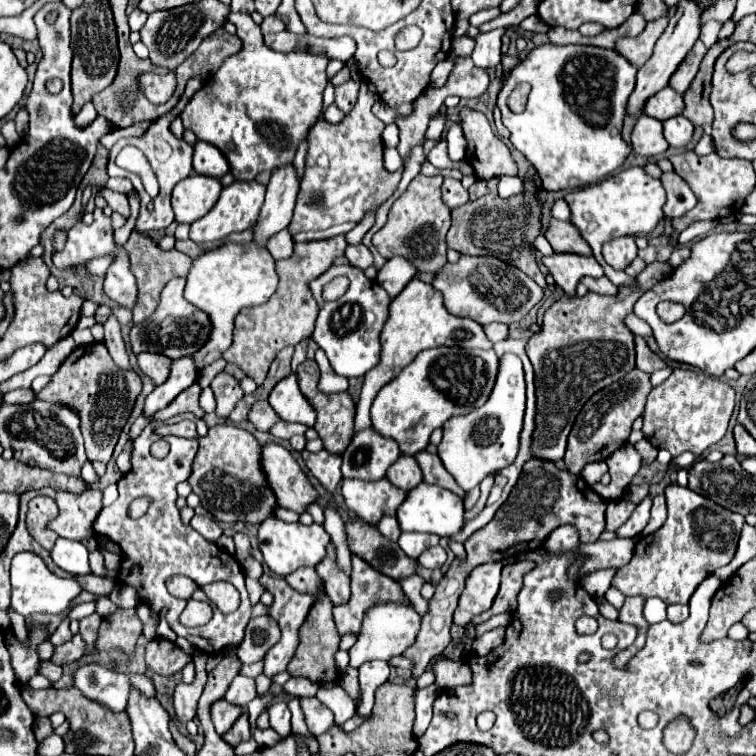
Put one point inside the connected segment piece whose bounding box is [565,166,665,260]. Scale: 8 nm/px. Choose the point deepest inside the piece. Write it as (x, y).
(630, 202)

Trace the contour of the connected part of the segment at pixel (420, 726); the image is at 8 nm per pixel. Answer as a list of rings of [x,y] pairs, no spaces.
[[[433,684],[429,688],[421,688],[415,694],[415,724],[413,724],[413,734],[419,738],[425,734],[425,728],[431,722],[431,706],[433,700],[439,696],[439,688]]]

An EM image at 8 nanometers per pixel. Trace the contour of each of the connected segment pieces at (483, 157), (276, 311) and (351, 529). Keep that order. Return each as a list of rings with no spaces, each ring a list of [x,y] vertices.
[[[465,108],[461,110],[461,118],[467,148],[473,150],[471,166],[475,174],[485,182],[495,176],[517,176],[517,164],[509,148],[493,134],[485,114]]]
[[[345,234],[335,238],[319,240],[319,242],[301,242],[295,244],[295,254],[287,260],[277,260],[277,276],[279,286],[277,292],[261,306],[243,308],[235,318],[233,344],[223,352],[223,358],[231,364],[237,364],[243,372],[247,372],[257,384],[263,384],[271,362],[285,346],[297,346],[301,340],[311,338],[315,320],[319,314],[317,302],[309,292],[309,280],[323,274],[337,256],[343,256],[347,248]]]
[[[353,522],[347,524],[347,536],[349,536],[349,548],[353,554],[361,556],[367,560],[377,572],[401,580],[411,574],[415,574],[417,562],[409,558],[399,544],[385,540],[375,526],[363,524],[363,522]]]

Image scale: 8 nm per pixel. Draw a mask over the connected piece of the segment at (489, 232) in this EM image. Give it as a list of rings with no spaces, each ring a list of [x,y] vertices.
[[[525,182],[525,194],[501,200],[499,196],[483,196],[453,210],[453,224],[447,232],[447,246],[469,256],[495,256],[511,266],[517,266],[541,288],[547,288],[545,274],[539,272],[533,240],[541,234],[541,206],[535,200],[531,182]]]

